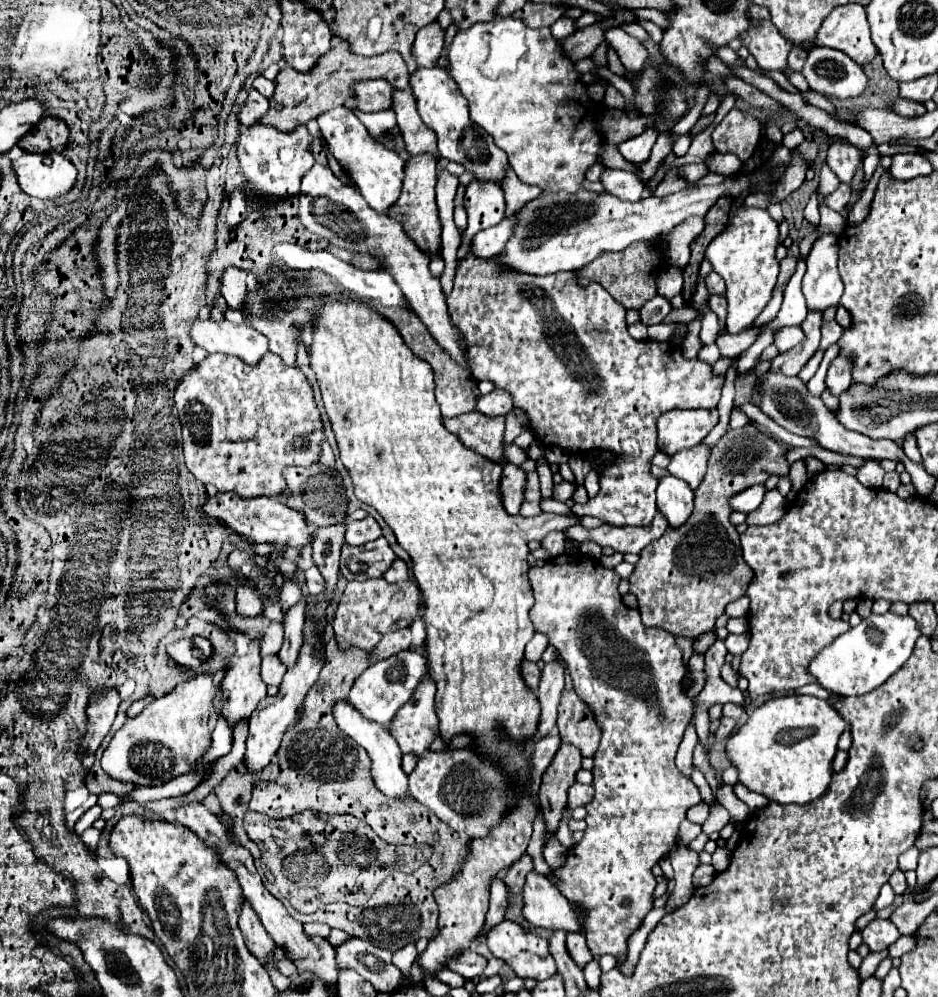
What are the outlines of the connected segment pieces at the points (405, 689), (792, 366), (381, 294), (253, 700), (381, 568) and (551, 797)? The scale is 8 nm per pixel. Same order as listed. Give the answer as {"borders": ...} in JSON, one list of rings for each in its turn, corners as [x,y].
{"borders":[[[[399,651],[397,655],[367,667],[353,681],[349,691],[349,703],[355,709],[359,709],[363,717],[385,725],[395,717],[397,709],[401,709],[413,697],[413,689],[417,689],[417,685],[421,683],[421,677],[425,675],[427,675],[427,661],[423,655],[415,651]]],[[[819,311],[809,313],[801,329],[807,331],[805,341],[785,353],[779,353],[773,359],[771,371],[779,371],[785,375],[797,375],[807,365],[807,361],[815,355],[815,351],[819,349],[819,341],[821,341],[821,313]]],[[[333,257],[333,269],[329,269],[337,285],[349,289],[351,293],[367,299],[375,299],[387,307],[403,307],[405,309],[405,297],[399,289],[399,285],[393,281],[389,273],[363,273],[359,269],[353,269],[345,261]]],[[[251,641],[247,655],[235,657],[231,669],[221,681],[221,691],[227,695],[227,699],[219,715],[229,723],[231,731],[239,721],[249,719],[259,701],[267,697],[267,687],[263,685],[259,675],[259,665],[259,643]]],[[[385,537],[361,547],[345,545],[345,549],[341,549],[341,573],[347,581],[377,579],[391,567],[393,559],[395,553]]],[[[561,743],[553,763],[543,773],[539,787],[539,805],[547,827],[547,839],[559,829],[561,813],[567,805],[567,791],[575,783],[575,775],[581,769],[581,753],[569,743]]]]}

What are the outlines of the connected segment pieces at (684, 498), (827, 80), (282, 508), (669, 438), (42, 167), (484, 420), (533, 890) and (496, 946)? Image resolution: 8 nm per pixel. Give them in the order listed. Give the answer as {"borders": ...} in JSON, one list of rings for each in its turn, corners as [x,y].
{"borders":[[[[667,475],[659,479],[657,507],[659,513],[667,519],[669,527],[677,529],[693,513],[693,491],[689,489],[689,485],[685,485],[685,481]]],[[[813,47],[801,73],[807,79],[809,89],[839,99],[857,97],[867,87],[867,77],[861,65],[849,55],[829,47]]],[[[217,493],[213,497],[207,497],[207,501],[203,503],[203,511],[209,517],[227,525],[237,535],[249,537],[255,543],[277,541],[281,545],[291,545],[291,547],[305,547],[311,543],[305,515],[295,509],[289,509],[279,499],[269,499],[269,497],[245,499],[245,497],[237,497],[235,493]]],[[[671,409],[657,421],[659,451],[675,455],[681,449],[699,445],[717,425],[717,409]]],[[[23,153],[13,161],[13,171],[21,191],[39,199],[65,195],[77,177],[77,169],[61,153]]],[[[477,411],[465,413],[459,417],[461,429],[459,439],[465,447],[481,453],[483,457],[505,463],[503,459],[503,431],[505,431],[505,417],[487,417]]],[[[529,873],[523,887],[523,917],[535,927],[551,931],[581,931],[581,921],[577,919],[571,903],[559,893],[553,883],[537,873]]],[[[501,921],[499,925],[495,925],[489,935],[487,935],[487,947],[491,949],[491,953],[499,959],[503,959],[517,977],[521,979],[535,979],[535,981],[545,981],[549,977],[553,977],[557,973],[555,961],[549,953],[549,943],[547,939],[527,933],[521,925],[513,923],[513,921]]]]}

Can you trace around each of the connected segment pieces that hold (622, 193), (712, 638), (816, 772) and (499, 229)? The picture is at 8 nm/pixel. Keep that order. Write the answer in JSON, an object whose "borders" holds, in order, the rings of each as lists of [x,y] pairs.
{"borders":[[[[605,169],[601,173],[599,181],[603,183],[607,193],[611,193],[619,199],[627,199],[627,201],[639,201],[641,199],[643,183],[633,173],[619,171],[619,169]]],[[[707,632],[700,635],[693,643],[693,650],[696,653],[704,654],[709,647],[716,641],[717,636],[715,632]]],[[[781,695],[759,705],[747,723],[729,737],[725,751],[737,769],[739,783],[749,791],[781,805],[807,805],[829,789],[831,763],[845,727],[845,719],[827,701],[813,695]]],[[[515,215],[509,219],[503,219],[501,223],[489,227],[489,229],[479,231],[471,243],[473,255],[485,259],[485,257],[495,257],[495,253],[501,253],[505,243],[509,241],[513,225],[515,225]]]]}

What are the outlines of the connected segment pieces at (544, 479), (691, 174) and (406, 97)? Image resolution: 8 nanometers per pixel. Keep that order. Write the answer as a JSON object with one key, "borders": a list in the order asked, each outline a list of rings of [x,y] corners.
{"borders":[[[[541,465],[537,467],[539,471],[539,479],[541,479],[541,495],[542,497],[551,497],[551,491],[553,491],[553,473],[549,469],[549,465]]],[[[691,163],[691,165],[681,165],[679,167],[679,177],[689,181],[689,183],[697,183],[707,173],[709,173],[709,169],[707,169],[705,163]]],[[[407,89],[393,93],[391,109],[397,115],[397,127],[403,135],[409,155],[419,155],[419,153],[437,155],[437,137],[433,137],[433,131],[421,121],[415,97]]]]}

